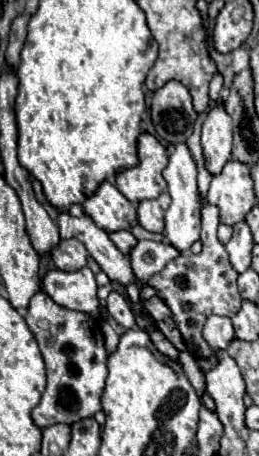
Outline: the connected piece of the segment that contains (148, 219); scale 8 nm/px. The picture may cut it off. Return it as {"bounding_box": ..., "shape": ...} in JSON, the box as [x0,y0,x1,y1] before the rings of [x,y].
{"bounding_box":[138,193,170,233],"shape":[[[162,193],[156,199],[142,201],[138,205],[138,223],[154,233],[164,233],[164,211],[168,209],[170,195]]]}

